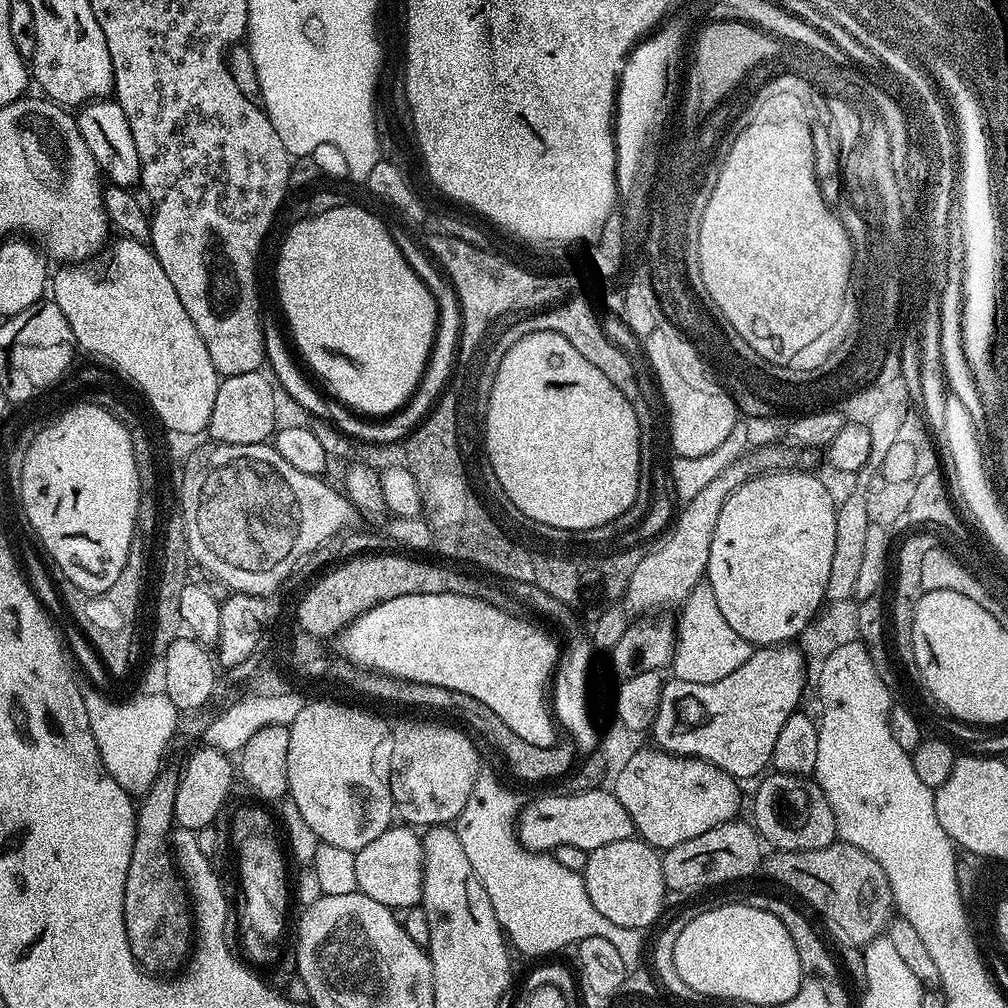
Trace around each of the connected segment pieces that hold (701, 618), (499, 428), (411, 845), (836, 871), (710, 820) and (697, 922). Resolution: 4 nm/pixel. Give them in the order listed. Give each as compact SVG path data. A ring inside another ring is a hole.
M706 580L700 581L690 592L678 615L680 620L678 616L675 654L670 665L675 679L713 684L714 681L720 681L734 670L738 670L739 666L743 666L750 658L754 646L746 642L736 630L731 629L730 622L726 622L722 610L718 607L713 587Z
M538 332L526 334L521 341L516 341L514 346L506 352L502 358L501 365L498 366L497 374L494 376L493 388L490 390L489 408L485 412L485 420L482 429L482 448L488 451L488 464L492 467L492 472L496 475L496 480L500 483L500 488L504 491L504 496L517 508L519 515L526 519L538 523L546 523L551 527L560 528L564 534L577 532L583 534L594 528L601 528L604 524L613 523L624 511L629 510L638 494L640 486L640 424L641 417L638 415L636 405L626 402L622 390L602 374L574 346L570 346L561 335L554 335L552 332Z
M391 826L378 838L356 850L354 862L357 889L362 894L382 902L393 910L417 907L422 898L424 881L424 842L421 833L412 826Z
M834 842L822 850L769 853L763 857L762 872L801 896L824 919L829 937L832 935L838 943L860 950L877 936L885 935L894 916L892 891L882 866L870 854L843 842Z
M648 746L648 749L645 747L634 754L634 758L620 772L615 773L614 779L616 797L622 806L626 806L626 814L630 814L635 835L657 850L673 848L678 846L678 842L690 842L690 838L698 838L698 834L706 834L706 830L731 824L741 815L741 785L736 777L718 770L718 766L704 760L696 760L693 756L672 756Z
M750 902L697 911L686 930L678 934L672 961L682 982L730 1001L778 1006L798 994L800 967L794 941L774 914L758 910Z

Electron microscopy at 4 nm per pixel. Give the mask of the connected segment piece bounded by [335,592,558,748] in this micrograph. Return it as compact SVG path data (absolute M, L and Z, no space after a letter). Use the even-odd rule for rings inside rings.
M460 592L402 594L402 598L390 598L366 610L357 620L351 620L339 633L335 651L361 670L379 672L381 676L392 676L396 680L409 680L415 684L458 690L466 694L469 701L490 706L500 722L514 730L522 742L530 742L530 746L553 747L557 743L558 724L546 696L544 700L544 691L549 691L556 670L558 644L552 641L550 633L543 632L538 625L519 620L480 599L464 596Z

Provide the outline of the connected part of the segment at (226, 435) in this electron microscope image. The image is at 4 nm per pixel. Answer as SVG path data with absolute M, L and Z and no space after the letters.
M250 371L247 374L223 377L206 429L207 433L211 434L209 437L219 444L254 445L265 443L275 433L273 388L273 381L263 371Z

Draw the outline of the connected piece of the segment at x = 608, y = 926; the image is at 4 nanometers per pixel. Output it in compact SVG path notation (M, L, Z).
M488 770L481 771L474 782L474 790L470 790L470 798L466 798L466 806L462 814L454 822L458 838L462 842L462 850L466 850L466 858L470 858L470 866L474 866L474 874L478 874L478 882L490 894L490 906L494 906L494 914L498 918L504 935L511 947L528 956L548 956L551 952L560 952L563 948L571 949L586 938L606 938L606 942L618 949L625 969L632 970L646 960L645 933L639 928L614 926L610 918L598 914L594 902L590 902L590 894L586 894L583 875L568 870L555 860L552 854L533 854L525 848L516 835L516 825L522 800L519 800L502 781L491 776Z

